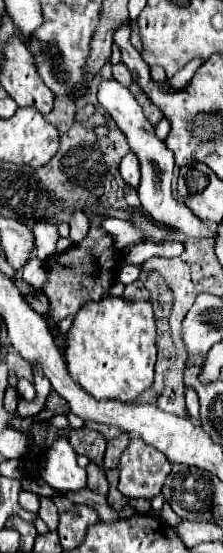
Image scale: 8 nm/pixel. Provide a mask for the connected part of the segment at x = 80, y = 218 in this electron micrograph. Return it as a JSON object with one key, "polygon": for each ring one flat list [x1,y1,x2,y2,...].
{"polygon":[[73,210,71,212,71,220,69,220,69,226,71,226,71,242,77,242,77,240,83,240,85,238,85,232,89,232,89,218,83,210]]}

